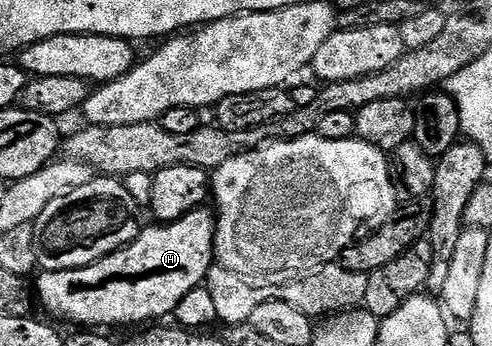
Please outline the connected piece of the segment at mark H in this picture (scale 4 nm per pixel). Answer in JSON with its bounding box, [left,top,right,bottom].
[37,206,215,330]

